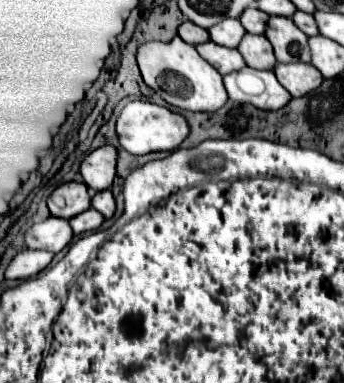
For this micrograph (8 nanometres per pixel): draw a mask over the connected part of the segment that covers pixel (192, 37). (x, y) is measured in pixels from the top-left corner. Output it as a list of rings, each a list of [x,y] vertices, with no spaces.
[[[184,21],[180,27],[178,27],[178,35],[190,43],[190,45],[198,45],[198,43],[204,43],[208,41],[208,31],[206,29],[198,29],[198,25],[190,25],[190,21]]]

